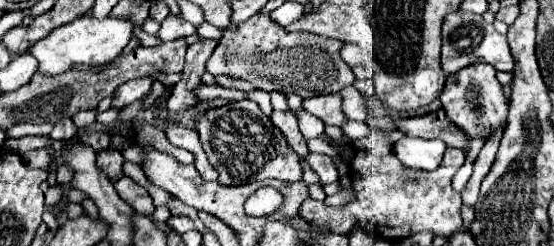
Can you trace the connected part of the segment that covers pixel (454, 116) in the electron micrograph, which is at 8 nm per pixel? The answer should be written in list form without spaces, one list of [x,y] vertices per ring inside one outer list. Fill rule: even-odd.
[[[474,63],[458,73],[448,75],[446,87],[442,91],[442,107],[452,123],[456,123],[470,137],[486,135],[490,137],[498,125],[508,119],[508,99],[502,93],[502,85],[496,79],[496,69],[486,63]]]

